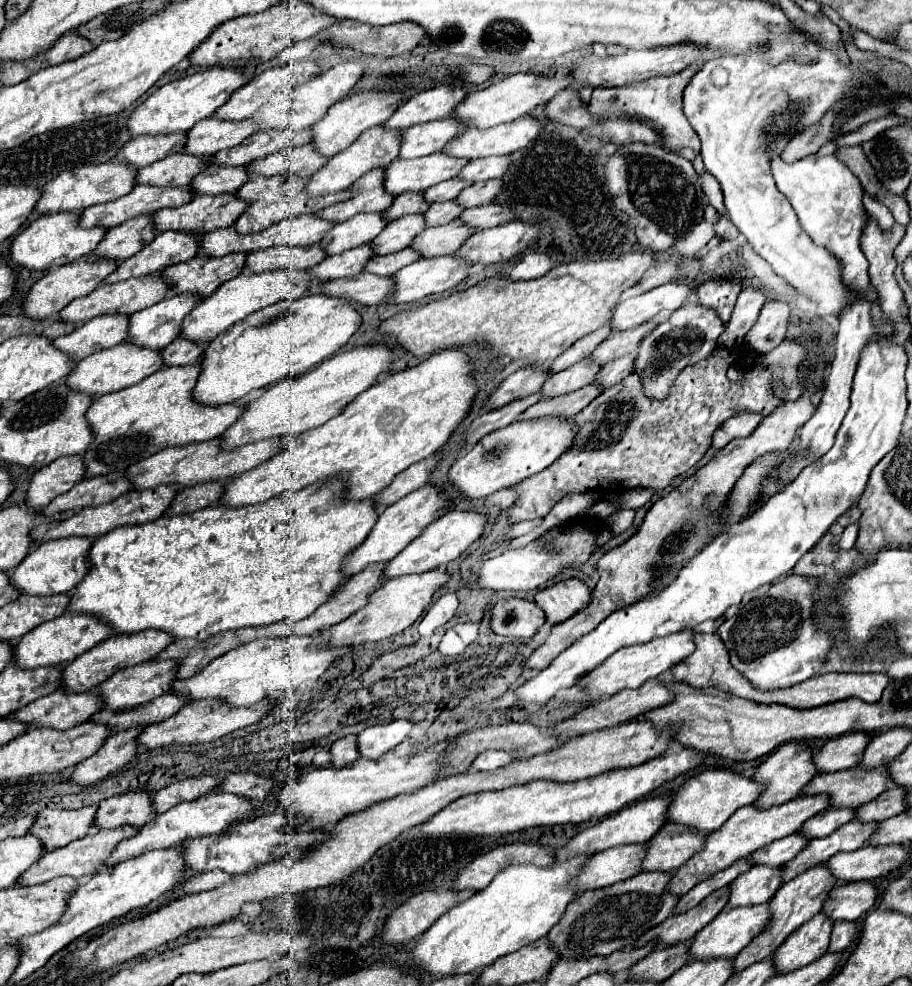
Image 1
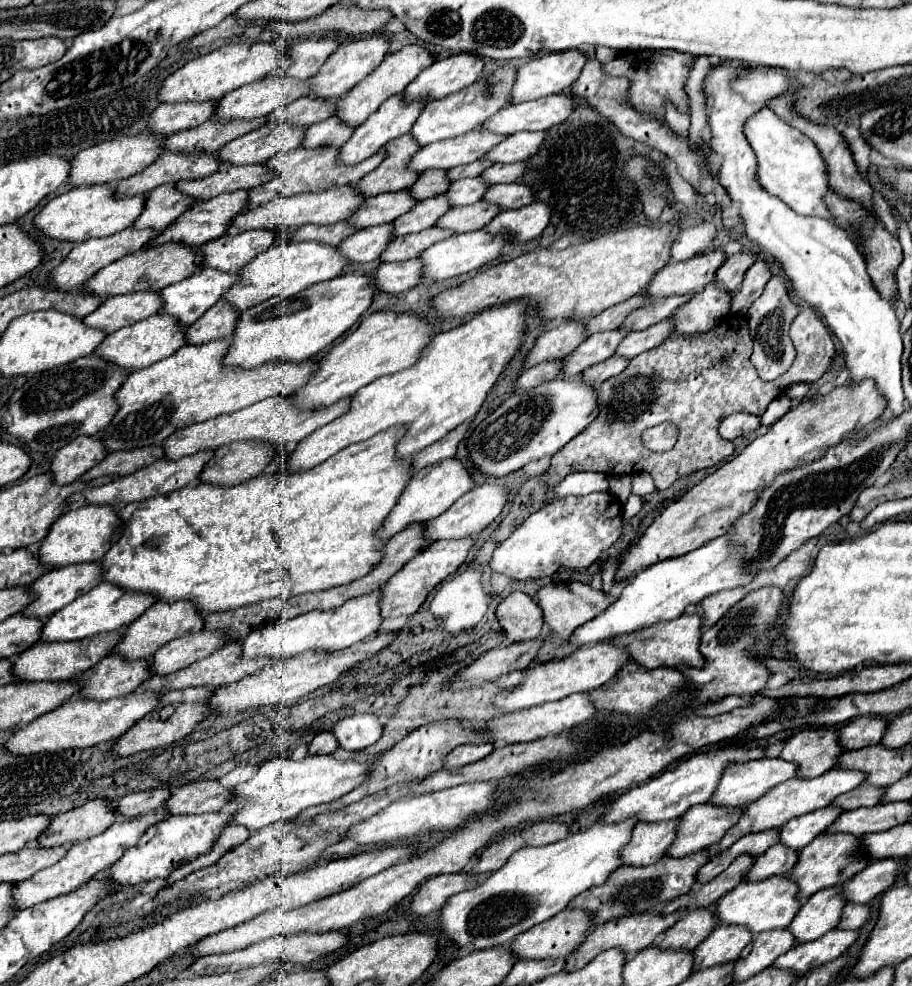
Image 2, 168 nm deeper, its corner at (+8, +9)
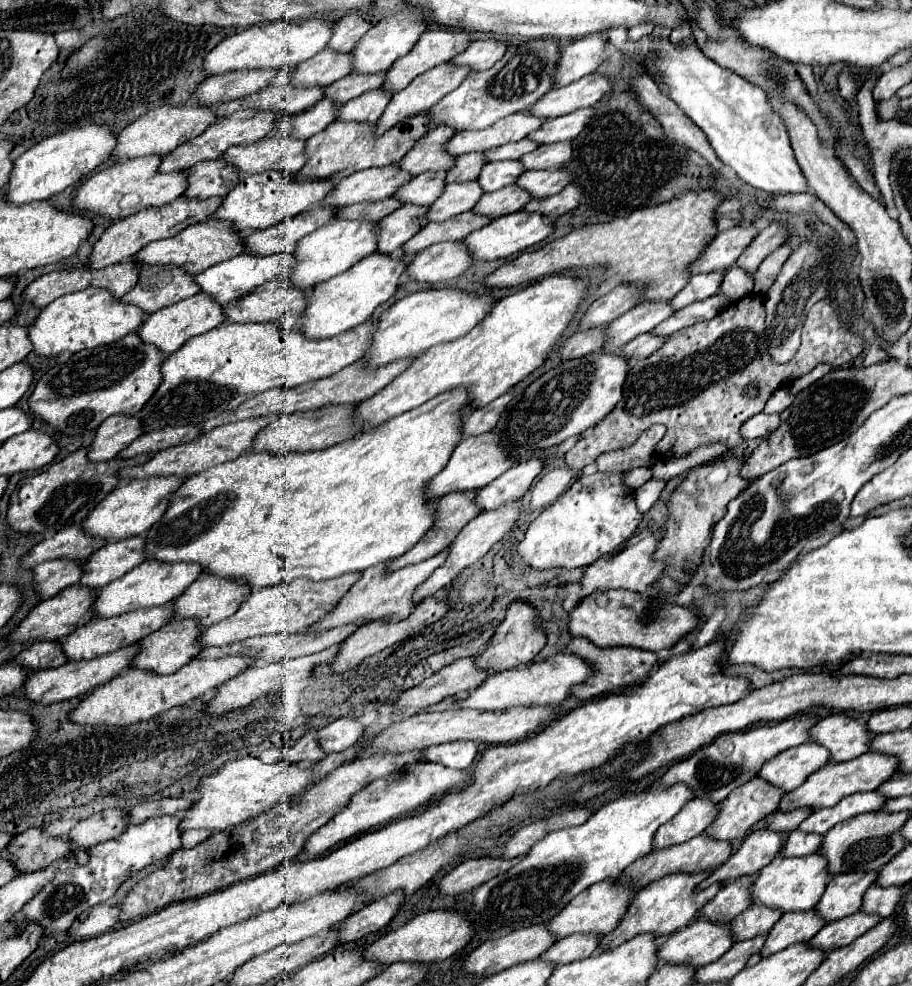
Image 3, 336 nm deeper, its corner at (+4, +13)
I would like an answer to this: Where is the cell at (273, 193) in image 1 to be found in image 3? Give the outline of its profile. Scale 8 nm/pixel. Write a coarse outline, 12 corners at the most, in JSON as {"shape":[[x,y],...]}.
{"shape":[[412,116],[372,140],[374,124],[332,122],[306,140],[300,180],[400,160],[428,132]]}

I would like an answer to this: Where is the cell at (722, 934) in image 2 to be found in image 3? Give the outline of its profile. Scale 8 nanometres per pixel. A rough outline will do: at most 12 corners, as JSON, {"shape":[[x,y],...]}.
{"shape":[[752,904],[728,924],[732,940],[768,934],[782,916]]}

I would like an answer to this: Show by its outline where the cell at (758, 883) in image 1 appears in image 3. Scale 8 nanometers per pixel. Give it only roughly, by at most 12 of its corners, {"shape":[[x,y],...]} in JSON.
{"shape":[[790,832],[780,856],[806,856],[820,848],[822,836]]}

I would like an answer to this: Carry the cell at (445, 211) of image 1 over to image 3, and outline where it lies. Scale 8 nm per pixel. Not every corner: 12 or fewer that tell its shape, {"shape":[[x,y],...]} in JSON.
{"shape":[[518,160],[488,162],[478,176],[484,192],[514,184]]}

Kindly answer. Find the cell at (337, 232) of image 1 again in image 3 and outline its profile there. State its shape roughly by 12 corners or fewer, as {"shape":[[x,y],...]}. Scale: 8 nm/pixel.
{"shape":[[424,172],[392,198],[428,206],[444,190],[444,172]]}

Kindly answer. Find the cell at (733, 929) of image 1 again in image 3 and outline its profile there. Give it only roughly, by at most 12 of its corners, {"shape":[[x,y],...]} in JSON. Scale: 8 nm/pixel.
{"shape":[[776,856],[750,886],[752,904],[812,910],[826,860]]}

